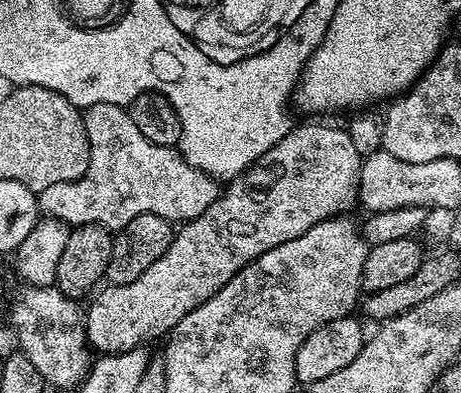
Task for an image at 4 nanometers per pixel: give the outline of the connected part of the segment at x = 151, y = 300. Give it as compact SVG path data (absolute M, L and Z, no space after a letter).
M329 123L294 126L283 137L283 141L267 149L267 153L255 160L242 175L228 180L220 197L210 207L203 209L199 217L182 222L176 228L167 253L163 253L155 265L150 265L136 281L131 281L131 285L102 286L88 300L85 338L90 348L101 355L118 355L136 347L145 347L160 335L161 338L168 336L174 325L187 317L187 313L191 313L191 309L215 297L215 293L219 293L219 289L223 289L231 277L238 275L260 255L275 249L275 245L283 245L283 241L295 241L295 237L303 237L307 229L323 221L349 213L359 203L357 190L362 158L344 126L332 127Z

